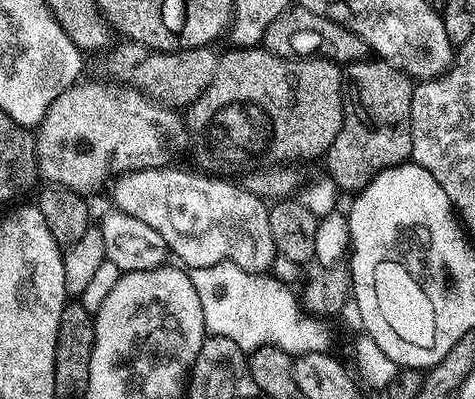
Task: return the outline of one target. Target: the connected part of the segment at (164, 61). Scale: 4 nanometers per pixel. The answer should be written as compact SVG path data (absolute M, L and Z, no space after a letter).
M121 40L118 43L108 51L110 76L162 106L187 108L209 86L217 71L219 54L213 51L212 45L190 50L153 50L138 42Z

